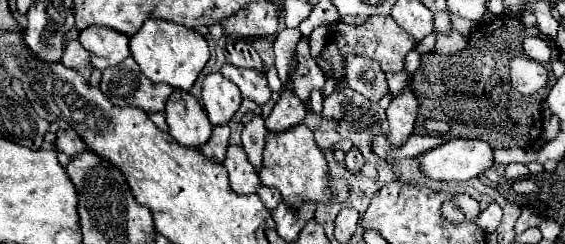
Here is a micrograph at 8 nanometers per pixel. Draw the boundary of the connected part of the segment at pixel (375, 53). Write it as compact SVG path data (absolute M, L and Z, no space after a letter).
M371 16L363 26L351 26L351 24L343 24L343 22L339 22L337 26L339 26L339 30L335 32L335 38L327 40L325 52L323 52L325 58L335 68L335 76L339 80L337 88L345 86L341 82L343 80L343 66L345 66L341 54L351 54L351 52L353 54L365 54L365 56L377 60L381 64L383 72L389 72L389 70L391 72L401 72L407 52L411 52L417 46L417 40L413 40L413 36L409 36L405 30L401 30L391 16Z

